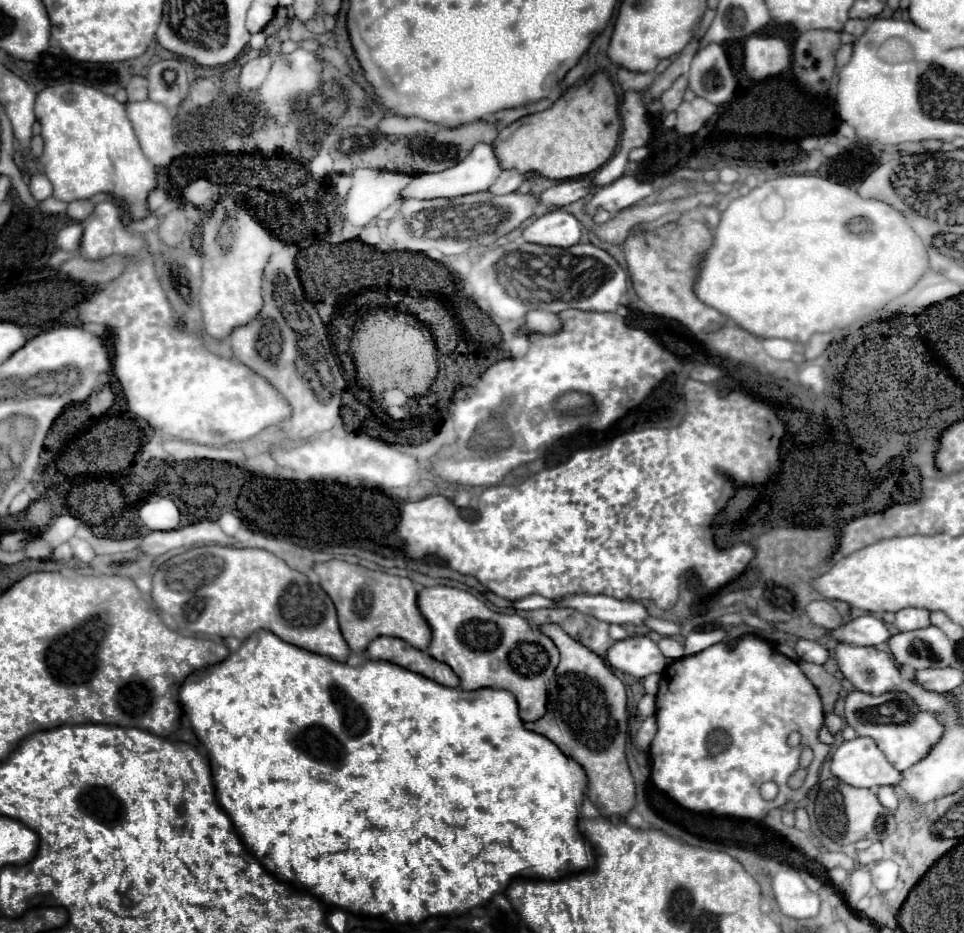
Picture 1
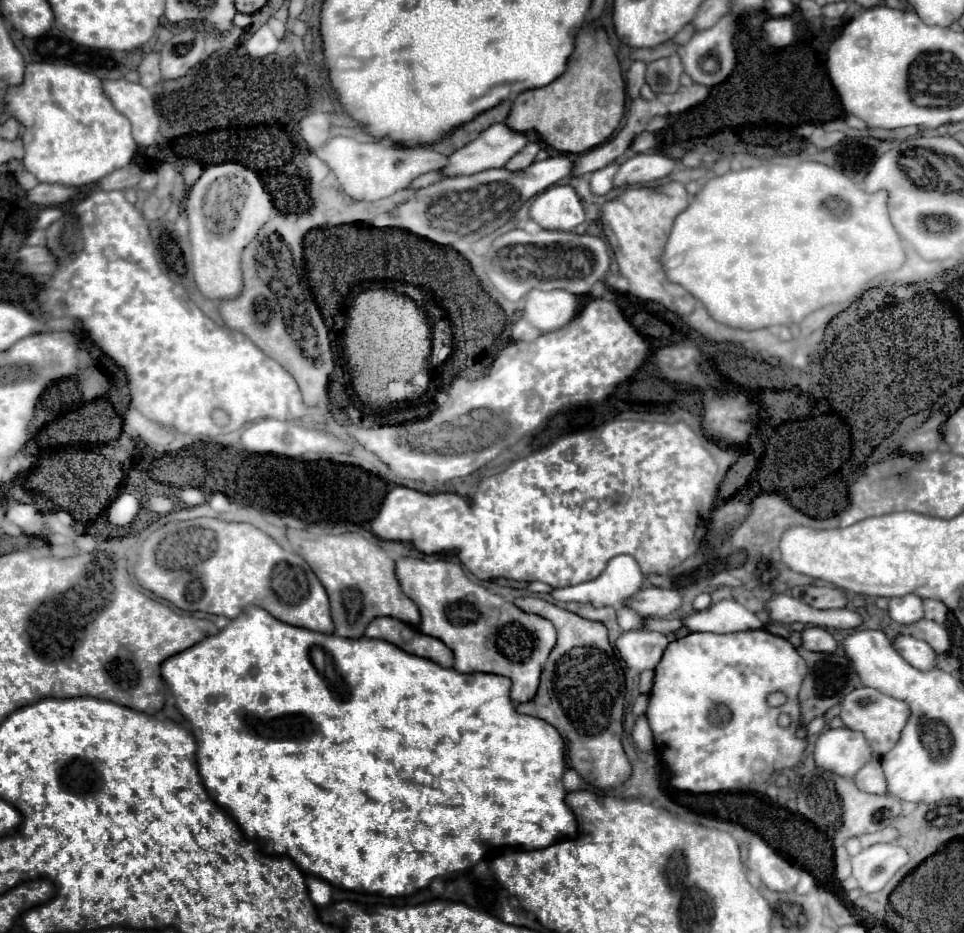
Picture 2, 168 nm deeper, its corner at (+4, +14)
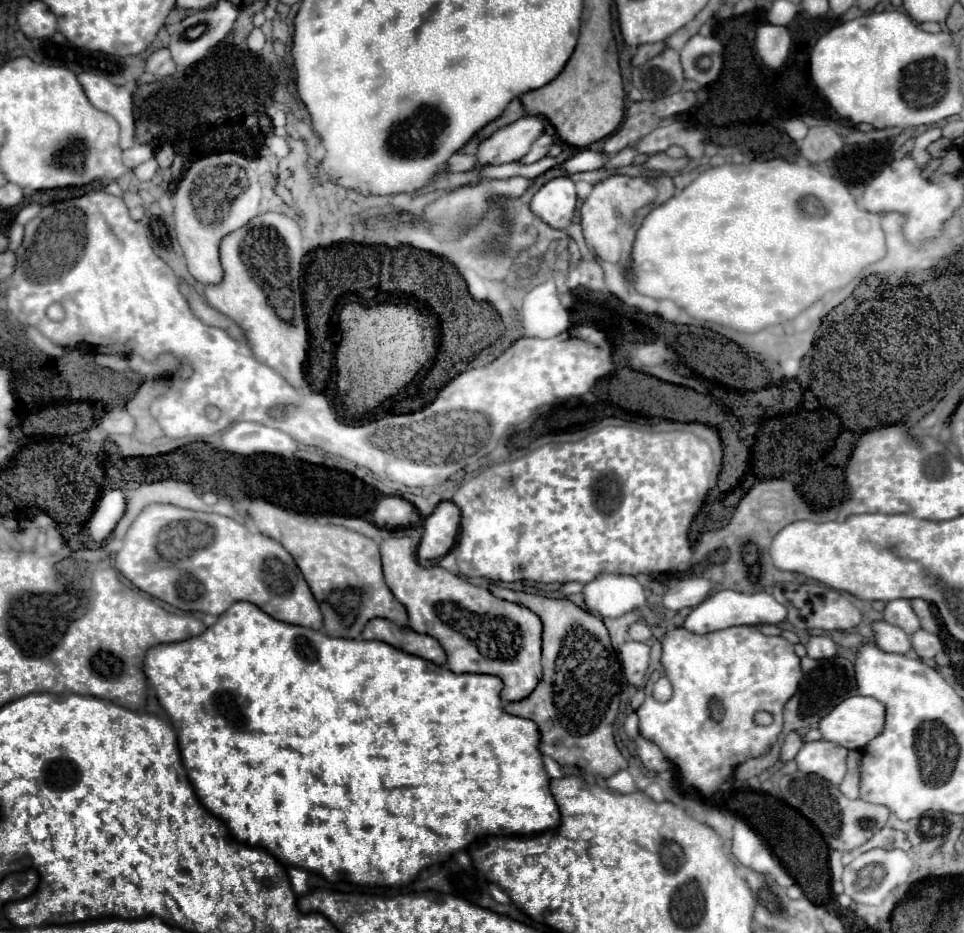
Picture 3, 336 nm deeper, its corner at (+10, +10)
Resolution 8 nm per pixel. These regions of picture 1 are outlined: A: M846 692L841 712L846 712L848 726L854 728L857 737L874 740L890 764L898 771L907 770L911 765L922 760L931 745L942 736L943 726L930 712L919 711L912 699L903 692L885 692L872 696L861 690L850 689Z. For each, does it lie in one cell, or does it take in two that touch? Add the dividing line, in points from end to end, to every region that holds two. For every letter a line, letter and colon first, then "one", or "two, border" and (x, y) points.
A: one

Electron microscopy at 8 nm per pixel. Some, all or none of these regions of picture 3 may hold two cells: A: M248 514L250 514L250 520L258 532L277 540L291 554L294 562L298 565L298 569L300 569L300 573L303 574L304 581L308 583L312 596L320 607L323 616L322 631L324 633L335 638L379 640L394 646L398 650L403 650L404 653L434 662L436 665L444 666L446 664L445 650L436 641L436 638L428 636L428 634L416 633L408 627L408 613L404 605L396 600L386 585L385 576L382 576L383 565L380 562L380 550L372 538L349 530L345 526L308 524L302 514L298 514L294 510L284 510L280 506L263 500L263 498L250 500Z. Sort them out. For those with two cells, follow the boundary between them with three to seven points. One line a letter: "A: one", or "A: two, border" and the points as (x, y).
A: two, border (407, 626), (398, 625), (385, 617), (373, 617), (364, 625), (360, 635), (361, 638)

